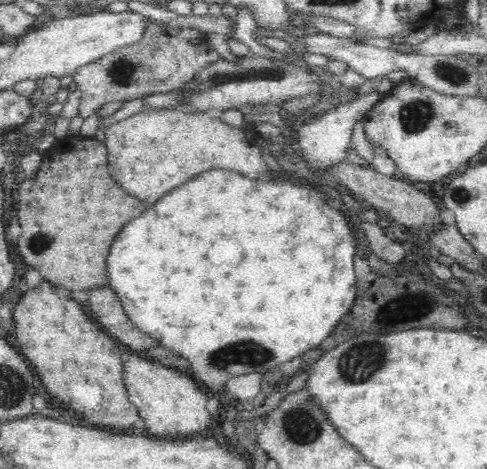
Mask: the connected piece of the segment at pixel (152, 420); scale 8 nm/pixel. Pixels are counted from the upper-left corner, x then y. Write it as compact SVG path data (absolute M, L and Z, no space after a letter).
M132 352L124 362L123 378L129 400L143 418L147 434L153 434L153 437L185 437L204 432L210 425L211 416L205 407L208 396L201 392L198 382L183 370L161 365L139 352Z

